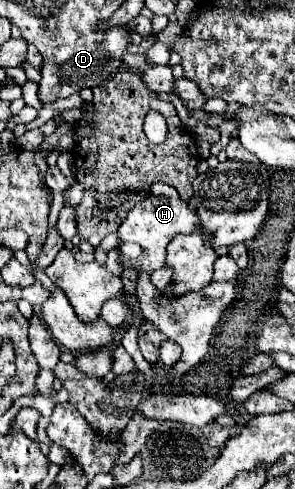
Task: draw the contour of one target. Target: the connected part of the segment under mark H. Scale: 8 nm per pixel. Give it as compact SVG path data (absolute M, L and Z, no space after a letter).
M154 183L152 185L152 191L148 197L144 197L140 203L136 203L128 217L118 225L118 245L116 249L122 245L122 243L138 243L142 247L142 255L138 259L126 259L124 255L118 255L118 263L124 267L124 269L136 269L136 271L142 271L142 273L152 273L156 269L160 269L164 265L164 259L166 259L166 245L170 243L170 239L178 233L192 233L198 229L198 215L192 207L188 207L188 203L184 203L178 195L178 191L174 187L168 187L166 183Z

